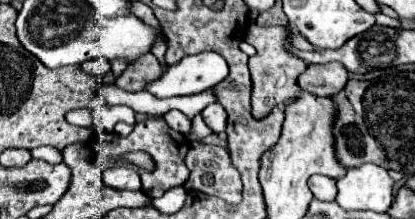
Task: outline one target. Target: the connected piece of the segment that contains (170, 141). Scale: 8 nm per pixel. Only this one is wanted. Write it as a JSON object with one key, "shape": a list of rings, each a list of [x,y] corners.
{"shape":[[[146,118],[140,122],[140,126],[134,126],[134,132],[126,138],[116,136],[112,146],[112,154],[114,158],[118,154],[124,152],[134,152],[134,150],[144,150],[148,152],[154,160],[156,160],[156,170],[154,172],[146,172],[146,170],[138,170],[140,178],[142,178],[142,190],[144,194],[148,194],[150,198],[160,198],[166,190],[170,190],[172,186],[184,184],[188,180],[188,168],[184,166],[184,156],[188,152],[190,142],[186,142],[186,136],[180,132],[174,132],[172,128],[166,126],[166,122],[162,118]]]}

